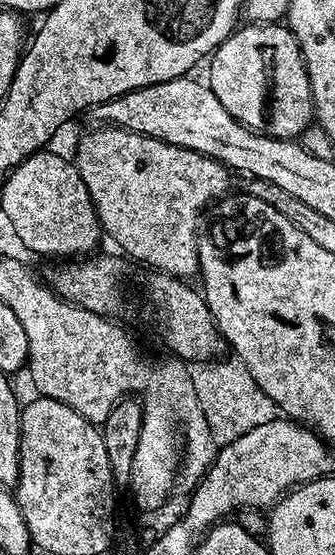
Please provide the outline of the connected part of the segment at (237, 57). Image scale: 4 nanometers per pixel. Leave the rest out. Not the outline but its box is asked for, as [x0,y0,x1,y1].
[208,23,315,140]

